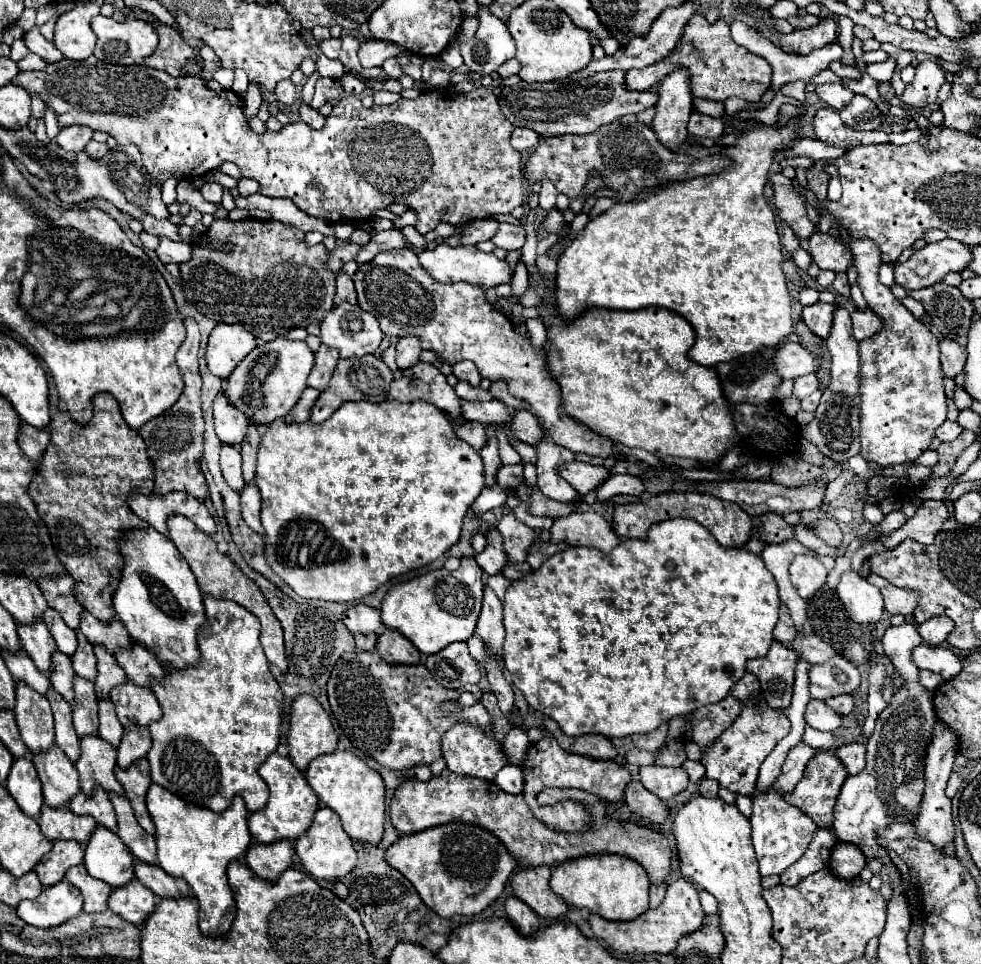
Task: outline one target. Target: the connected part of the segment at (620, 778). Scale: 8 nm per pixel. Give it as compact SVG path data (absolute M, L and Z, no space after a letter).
M543 737L537 745L529 745L527 757L523 761L523 778L523 796L529 807L538 805L536 796L545 787L575 787L601 795L605 801L619 801L623 797L625 785L631 781L629 771L615 761L593 761L589 757L567 753L553 737Z

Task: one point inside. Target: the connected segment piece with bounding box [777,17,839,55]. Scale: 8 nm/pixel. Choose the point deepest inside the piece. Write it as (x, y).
(803, 41)

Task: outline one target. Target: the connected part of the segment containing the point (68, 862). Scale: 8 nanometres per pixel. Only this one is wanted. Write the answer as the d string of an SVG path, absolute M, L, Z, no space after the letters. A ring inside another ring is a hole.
M55 841L51 851L35 865L35 873L43 887L55 885L63 881L69 867L79 865L83 861L83 847L75 841Z

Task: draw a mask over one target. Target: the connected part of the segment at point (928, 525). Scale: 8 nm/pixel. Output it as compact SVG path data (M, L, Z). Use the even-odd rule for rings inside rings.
M923 501L917 509L917 513L905 521L901 529L891 533L887 539L883 537L883 545L887 549L895 549L905 539L915 539L919 543L929 545L935 539L935 533L941 529L941 525L947 521L949 511L943 501Z

